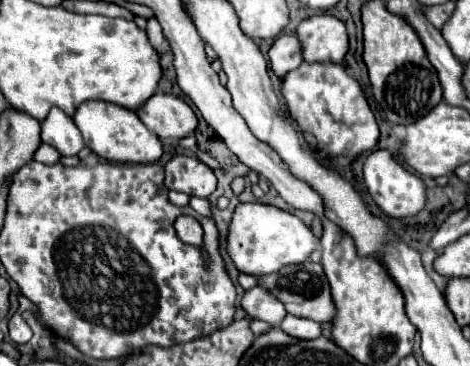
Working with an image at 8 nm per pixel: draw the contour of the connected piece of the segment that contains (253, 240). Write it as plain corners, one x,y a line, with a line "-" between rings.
261,202
239,204
229,224
229,236
227,236
227,250
237,270
253,276
273,274
279,272
283,266
301,264
311,256
317,244
319,238
313,234
311,226
307,226
303,220
299,220
295,214
287,210

